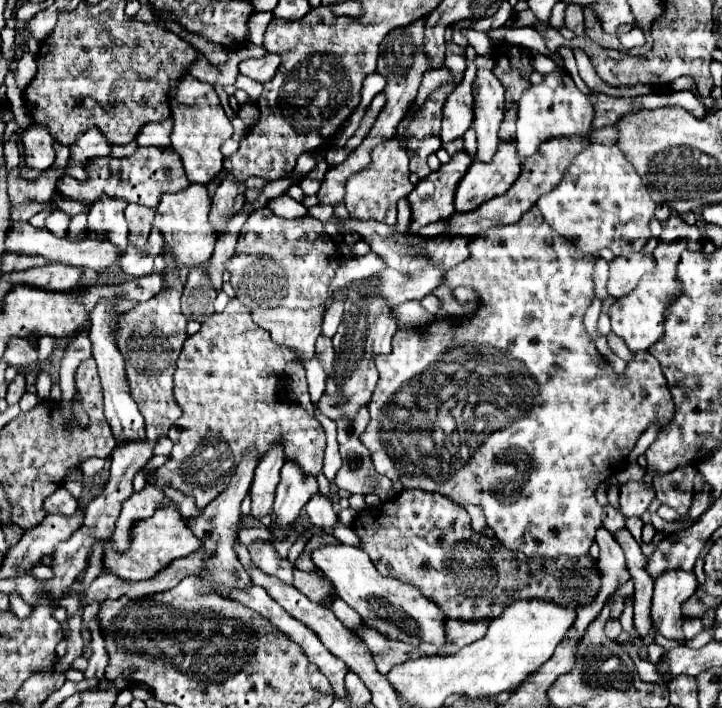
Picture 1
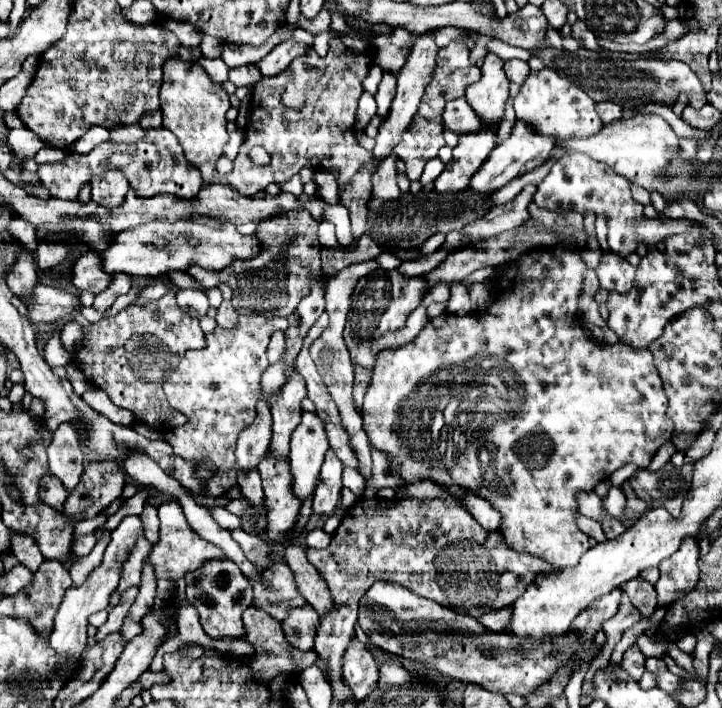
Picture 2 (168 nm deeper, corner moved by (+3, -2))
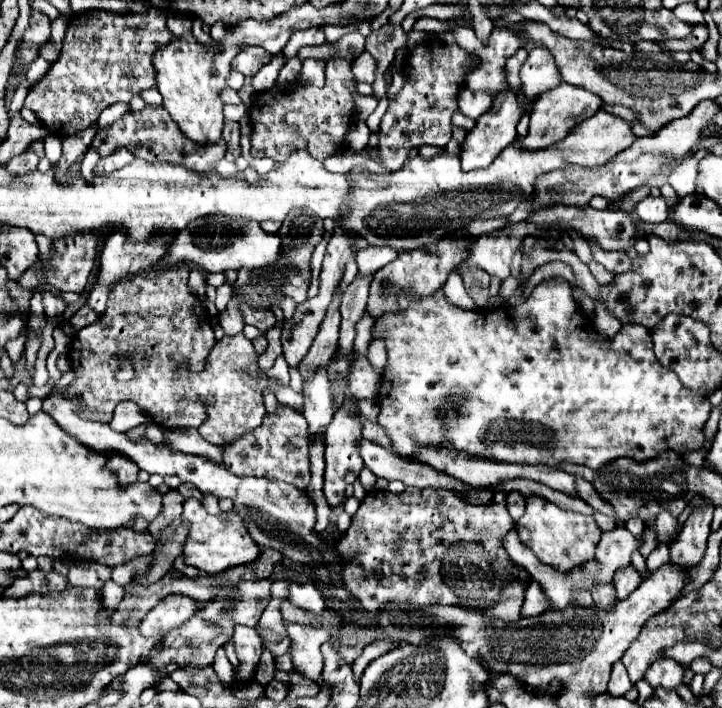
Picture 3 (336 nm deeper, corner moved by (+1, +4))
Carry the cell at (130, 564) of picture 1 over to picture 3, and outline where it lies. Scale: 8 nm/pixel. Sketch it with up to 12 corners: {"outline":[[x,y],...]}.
{"outline":[[187,499],[185,565],[205,575],[251,563],[261,549],[237,513]]}

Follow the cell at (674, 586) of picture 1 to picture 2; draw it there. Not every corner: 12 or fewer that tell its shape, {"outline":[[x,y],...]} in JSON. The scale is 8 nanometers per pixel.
{"outline":[[699,541],[661,561],[655,585],[659,605],[671,605],[699,581]]}

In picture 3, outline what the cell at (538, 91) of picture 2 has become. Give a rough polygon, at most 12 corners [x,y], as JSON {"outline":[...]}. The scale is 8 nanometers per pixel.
{"outline":[[543,47],[521,67],[524,95],[533,99],[563,82]]}

